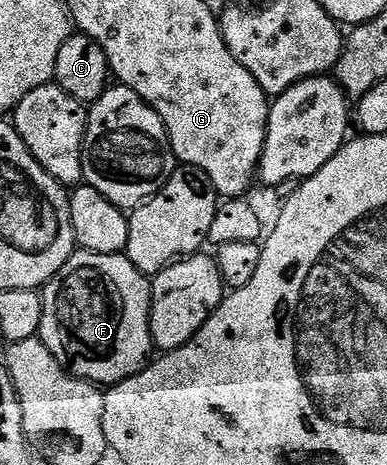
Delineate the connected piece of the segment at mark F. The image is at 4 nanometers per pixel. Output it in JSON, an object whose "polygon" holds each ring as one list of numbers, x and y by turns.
{"polygon":[[73,253,55,279,43,286,42,296,44,310,38,336,72,376,111,387,149,365,154,353,150,331,152,282,124,253]]}

